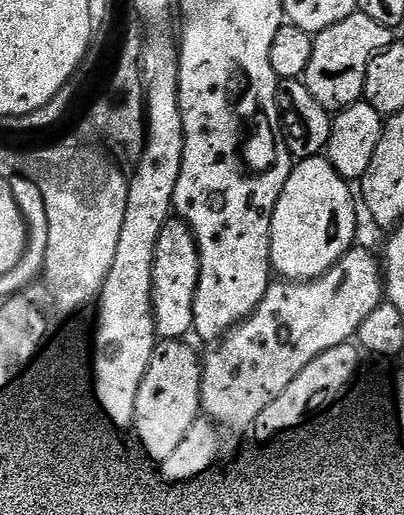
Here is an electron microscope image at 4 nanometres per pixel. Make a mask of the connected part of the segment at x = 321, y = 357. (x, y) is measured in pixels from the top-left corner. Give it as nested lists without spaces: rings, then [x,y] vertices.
[[[341,339],[321,349],[315,349],[309,357],[302,359],[302,363],[289,375],[286,383],[282,383],[282,387],[278,387],[278,391],[274,391],[274,395],[270,395],[270,399],[266,399],[266,403],[262,403],[258,411],[254,411],[251,432],[257,438],[265,439],[264,437],[278,432],[279,429],[291,430],[299,425],[305,417],[318,411],[318,407],[322,407],[339,391],[350,371],[354,371],[357,356],[357,346],[348,339]]]

